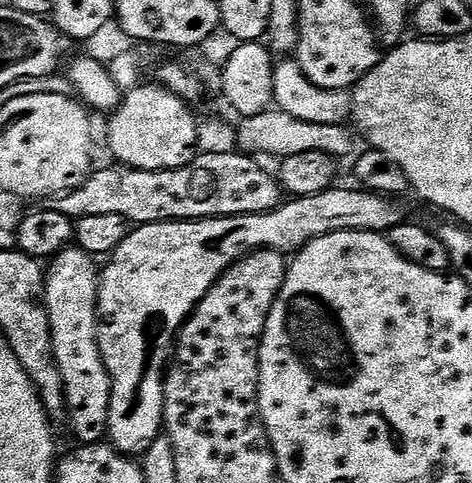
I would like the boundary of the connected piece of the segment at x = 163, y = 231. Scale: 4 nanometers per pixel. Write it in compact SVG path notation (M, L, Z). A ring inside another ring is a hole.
M332 186L329 190L325 190L321 194L313 194L312 196L297 196L288 199L286 202L274 208L271 212L265 214L245 214L244 216L218 216L217 218L209 218L208 220L170 220L169 222L161 222L160 224L140 224L132 227L128 231L125 242L121 242L121 246L117 246L117 250L112 252L106 261L107 269L102 269L99 277L99 349L101 350L101 358L105 362L105 366L111 375L111 401L109 402L109 426L107 427L107 435L109 443L115 447L124 456L132 458L142 457L143 453L149 450L149 446L153 446L153 442L164 431L163 422L163 382L169 371L169 365L173 360L173 353L177 347L179 331L183 328L183 323L187 317L195 311L197 305L205 298L205 294L209 294L209 290L215 285L216 280L221 274L225 274L225 270L229 270L232 264L236 264L242 256L247 256L251 252L257 252L260 248L272 248L275 252L284 254L294 254L299 249L309 243L310 240L321 238L325 234L333 234L334 232L378 232L386 234L389 229L398 224L404 223L405 216L401 209L395 205L394 199L381 196L378 192L369 192L355 188L339 188L340 186Z

